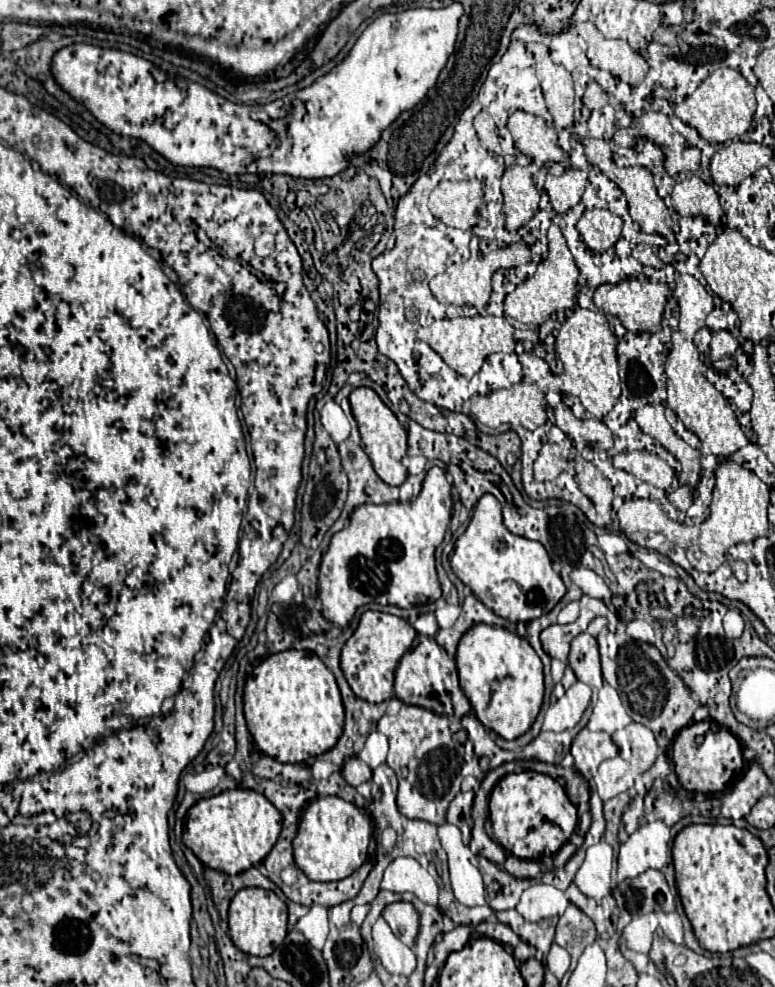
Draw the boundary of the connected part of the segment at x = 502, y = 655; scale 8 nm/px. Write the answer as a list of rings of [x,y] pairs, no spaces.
[[[474,625],[468,629],[456,651],[460,687],[472,703],[480,723],[500,737],[512,741],[524,735],[536,721],[544,697],[542,661],[530,643],[508,629],[492,625]]]

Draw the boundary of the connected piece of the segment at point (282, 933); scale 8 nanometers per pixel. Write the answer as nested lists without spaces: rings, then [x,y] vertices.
[[[242,889],[234,895],[230,903],[228,923],[230,923],[230,931],[228,931],[230,939],[242,953],[266,957],[274,953],[276,947],[282,945],[288,933],[288,909],[286,909],[286,903],[272,891]]]

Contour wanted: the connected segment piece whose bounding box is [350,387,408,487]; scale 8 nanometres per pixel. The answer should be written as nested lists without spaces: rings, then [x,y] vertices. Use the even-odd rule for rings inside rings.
[[[358,387],[350,393],[350,407],[352,407],[352,415],[358,423],[358,429],[360,429],[360,437],[362,437],[362,447],[366,451],[366,455],[370,457],[374,469],[376,469],[376,475],[392,485],[392,487],[398,487],[406,481],[408,477],[408,471],[406,467],[402,465],[402,457],[406,455],[406,431],[404,427],[400,425],[400,421],[396,419],[396,415],[382,403],[382,399],[368,387]]]

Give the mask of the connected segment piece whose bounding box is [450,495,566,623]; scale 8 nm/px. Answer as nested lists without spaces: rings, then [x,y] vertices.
[[[494,495],[480,497],[470,525],[454,545],[450,567],[490,611],[512,623],[550,613],[566,595],[566,585],[552,569],[548,551],[538,541],[512,535],[504,527],[500,503]]]

